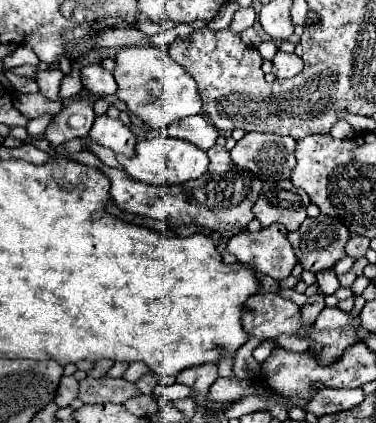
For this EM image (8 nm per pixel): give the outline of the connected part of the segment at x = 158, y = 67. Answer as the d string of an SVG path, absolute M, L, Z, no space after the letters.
M155 46L121 48L115 56L113 76L117 82L115 96L121 102L125 102L127 108L135 116L139 116L149 130L163 130L185 116L201 114L201 98L195 80L163 48Z

